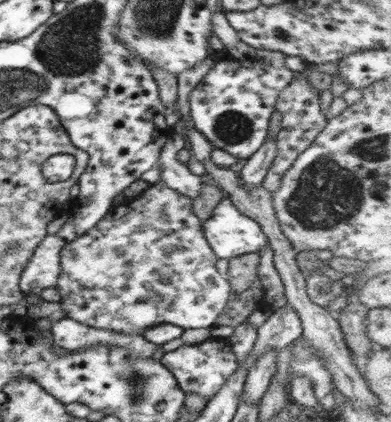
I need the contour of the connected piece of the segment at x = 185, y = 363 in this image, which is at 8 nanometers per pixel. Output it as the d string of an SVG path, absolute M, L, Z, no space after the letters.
M209 339L195 345L184 344L174 351L166 352L161 362L174 374L179 387L185 393L198 393L208 401L224 387L224 383L238 369L237 357L228 339Z

